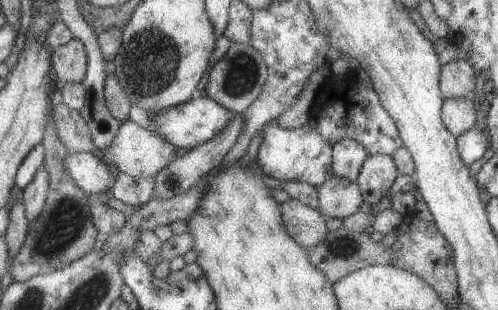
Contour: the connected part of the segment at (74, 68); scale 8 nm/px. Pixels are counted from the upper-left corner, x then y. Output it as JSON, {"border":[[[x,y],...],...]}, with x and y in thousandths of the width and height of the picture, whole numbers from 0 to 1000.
{"border":[[[147,123],[135,145],[110,161],[106,187],[106,245],[124,274],[131,268],[163,268],[177,213],[171,148]]]}

